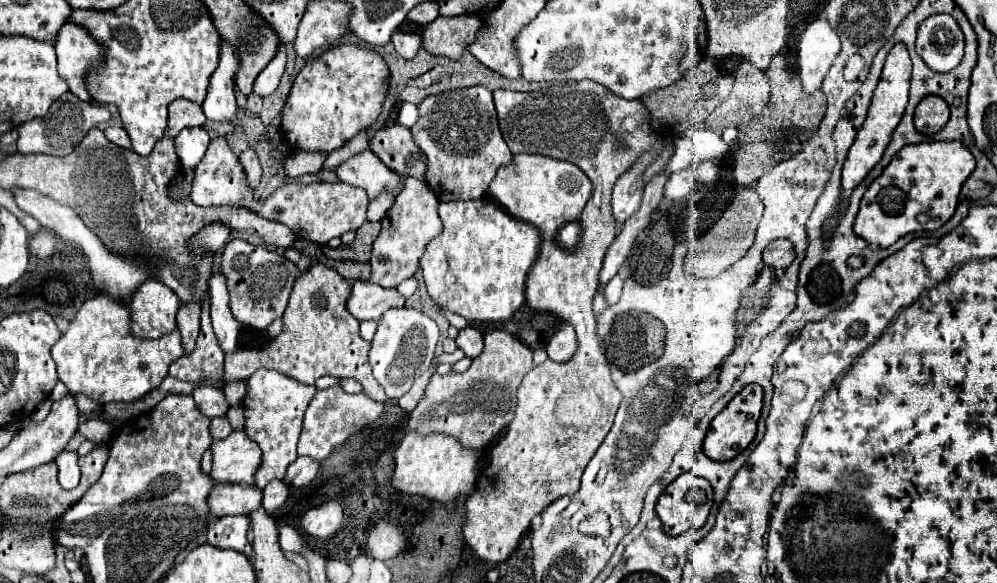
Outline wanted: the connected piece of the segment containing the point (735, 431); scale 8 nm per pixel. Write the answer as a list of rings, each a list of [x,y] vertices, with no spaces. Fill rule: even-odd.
[[[746,385],[728,403],[728,407],[712,419],[708,435],[704,439],[704,453],[714,461],[730,461],[736,455],[740,455],[756,437],[756,423],[758,423],[760,411],[762,411],[762,387],[760,385]]]

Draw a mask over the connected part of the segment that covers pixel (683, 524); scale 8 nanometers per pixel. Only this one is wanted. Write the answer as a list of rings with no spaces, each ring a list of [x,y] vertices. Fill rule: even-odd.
[[[684,473],[676,481],[672,481],[666,487],[666,491],[660,495],[656,505],[656,513],[664,525],[664,531],[676,537],[688,529],[702,527],[710,515],[710,507],[712,507],[710,495],[712,495],[710,483],[702,477],[696,477],[694,473]],[[688,489],[704,489],[708,493],[708,503],[698,507],[690,505],[684,499]]]

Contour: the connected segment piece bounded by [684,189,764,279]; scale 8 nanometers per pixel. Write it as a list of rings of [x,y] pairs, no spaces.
[[[752,189],[740,193],[730,203],[730,207],[724,211],[724,215],[718,219],[718,223],[690,247],[686,261],[684,261],[686,273],[692,277],[698,277],[698,279],[708,279],[708,277],[720,275],[732,263],[742,259],[754,243],[754,231],[756,231],[756,225],[762,217],[762,209],[764,209],[764,205]]]

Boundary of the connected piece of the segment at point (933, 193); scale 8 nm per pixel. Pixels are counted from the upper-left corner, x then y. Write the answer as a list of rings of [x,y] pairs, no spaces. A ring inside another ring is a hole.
[[[924,141],[906,145],[866,189],[854,223],[856,235],[870,245],[890,247],[906,233],[942,227],[954,215],[960,189],[974,167],[974,155],[962,141]]]

